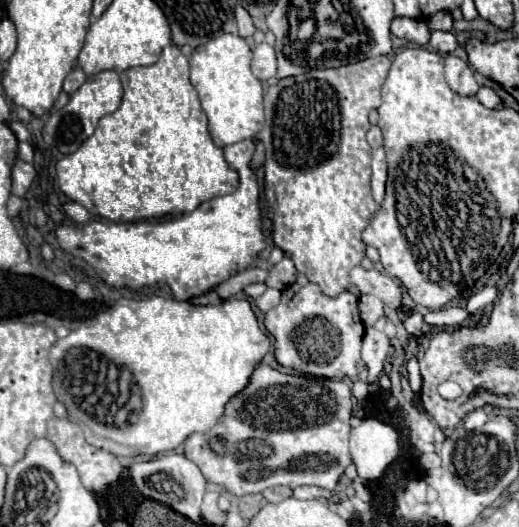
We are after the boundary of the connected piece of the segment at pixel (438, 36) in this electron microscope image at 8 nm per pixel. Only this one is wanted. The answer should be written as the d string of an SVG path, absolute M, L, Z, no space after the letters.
M432 31L430 35L430 47L438 53L452 53L456 45L456 35L450 31Z

